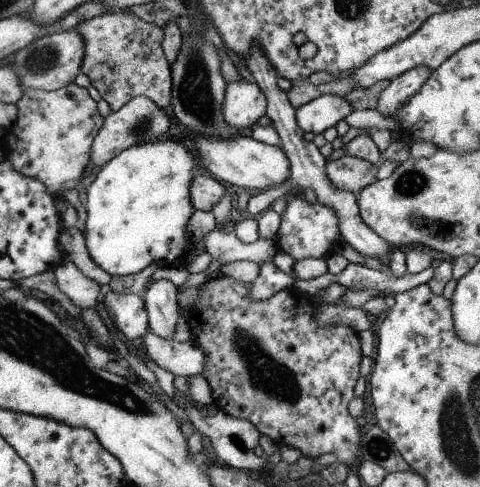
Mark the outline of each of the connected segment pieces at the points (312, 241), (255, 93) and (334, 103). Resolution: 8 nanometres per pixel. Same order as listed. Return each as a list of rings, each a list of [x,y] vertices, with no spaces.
[[[294,196],[289,197],[286,212],[280,213],[280,216],[281,224],[276,235],[276,244],[291,254],[295,262],[308,257],[320,258],[324,253],[335,250],[333,243],[340,233],[339,222],[335,211],[330,207],[320,205],[318,200],[315,205],[310,205],[303,196]]]
[[[236,79],[227,86],[225,103],[223,106],[224,119],[239,132],[249,133],[258,118],[267,114],[267,98],[258,83]]]
[[[322,95],[296,109],[299,127],[314,134],[335,126],[352,114],[352,102],[342,95]]]

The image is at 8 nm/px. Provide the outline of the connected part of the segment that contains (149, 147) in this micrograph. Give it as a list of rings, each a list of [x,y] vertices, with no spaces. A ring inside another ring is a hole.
[[[160,138],[130,146],[95,170],[98,177],[87,188],[88,204],[85,208],[88,213],[85,246],[93,262],[110,276],[134,274],[152,262],[182,268],[181,263],[185,260],[182,258],[192,243],[186,239],[186,225],[194,212],[191,184],[198,164],[197,154],[193,148],[188,148],[187,141]]]

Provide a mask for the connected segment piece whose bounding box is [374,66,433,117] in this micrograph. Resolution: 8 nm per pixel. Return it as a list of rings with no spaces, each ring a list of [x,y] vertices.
[[[417,66],[398,75],[382,92],[378,107],[374,109],[385,117],[395,116],[403,104],[422,88],[432,71],[429,66]]]

